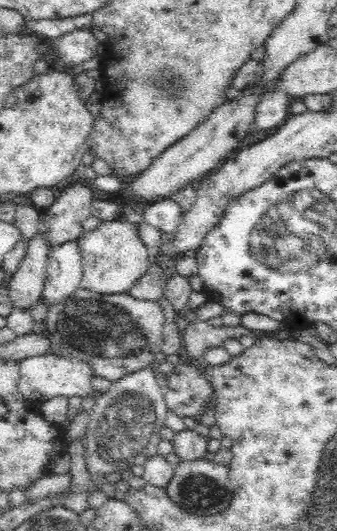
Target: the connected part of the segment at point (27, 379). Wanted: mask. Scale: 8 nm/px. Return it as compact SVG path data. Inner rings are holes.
M52 353L32 356L21 361L19 367L19 393L29 401L47 401L57 396L64 396L67 399L71 396L85 398L90 394L95 394L91 386L91 380L96 378L94 371L87 362L75 360L72 355L62 358Z

